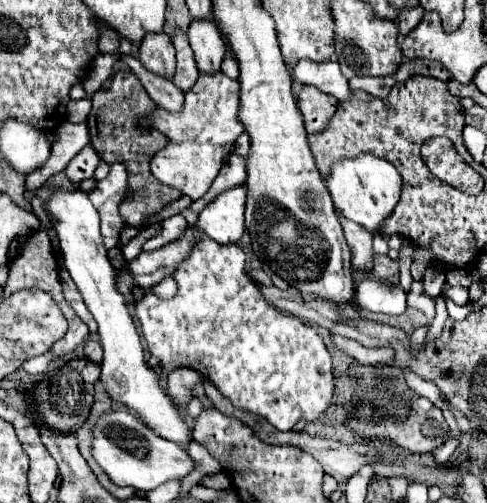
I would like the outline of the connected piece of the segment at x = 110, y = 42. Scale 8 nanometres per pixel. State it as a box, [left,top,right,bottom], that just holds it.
[100,25,120,53]

